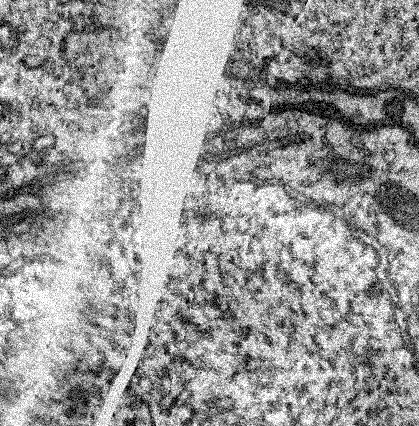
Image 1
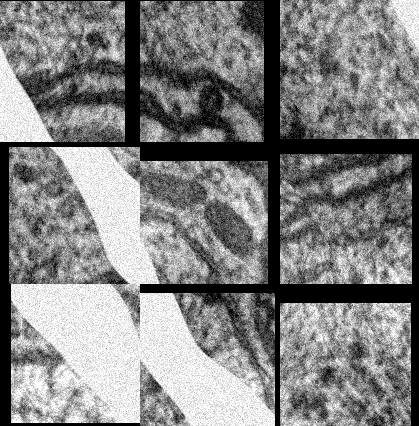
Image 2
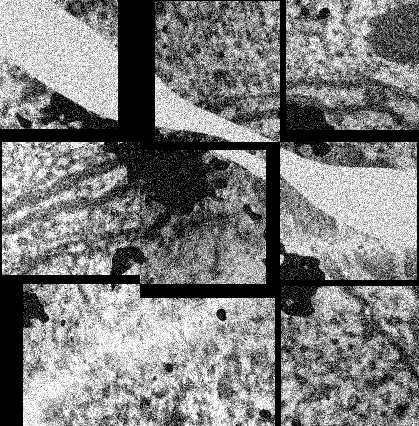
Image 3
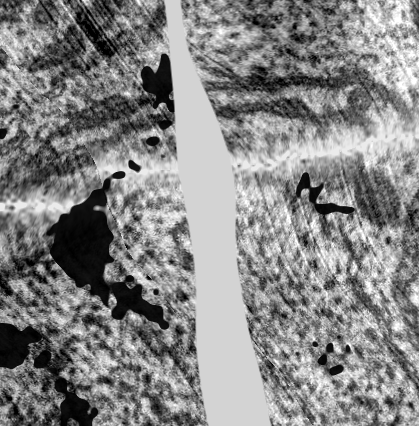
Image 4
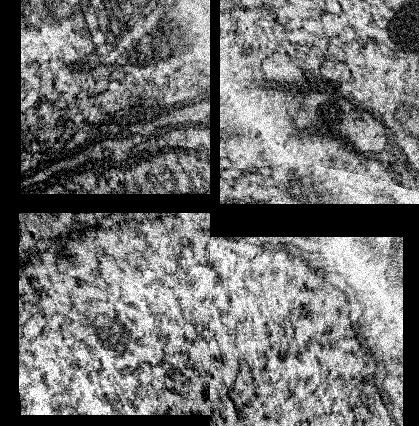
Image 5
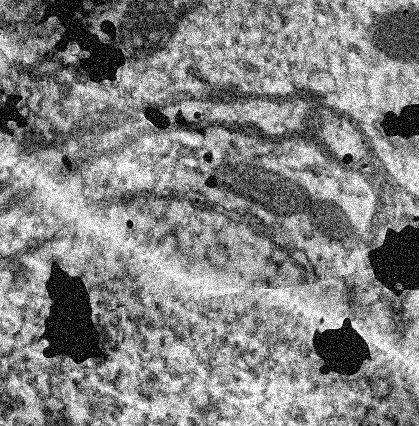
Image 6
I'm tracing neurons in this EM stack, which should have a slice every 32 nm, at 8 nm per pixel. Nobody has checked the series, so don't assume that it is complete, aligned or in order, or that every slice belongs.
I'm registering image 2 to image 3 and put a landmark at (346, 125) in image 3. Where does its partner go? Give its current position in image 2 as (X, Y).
(185, 165)

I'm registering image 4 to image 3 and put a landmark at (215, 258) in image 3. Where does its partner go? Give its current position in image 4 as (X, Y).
(254, 209)

